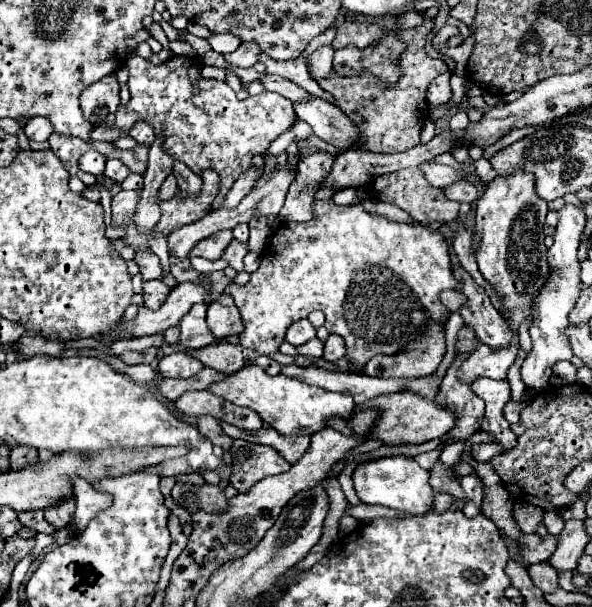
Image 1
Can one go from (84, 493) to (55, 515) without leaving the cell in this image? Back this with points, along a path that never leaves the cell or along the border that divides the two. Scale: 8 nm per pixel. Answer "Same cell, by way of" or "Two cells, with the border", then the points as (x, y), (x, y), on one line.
Two cells, with the border (70, 524), (75, 512), (75, 498), (73, 495)

